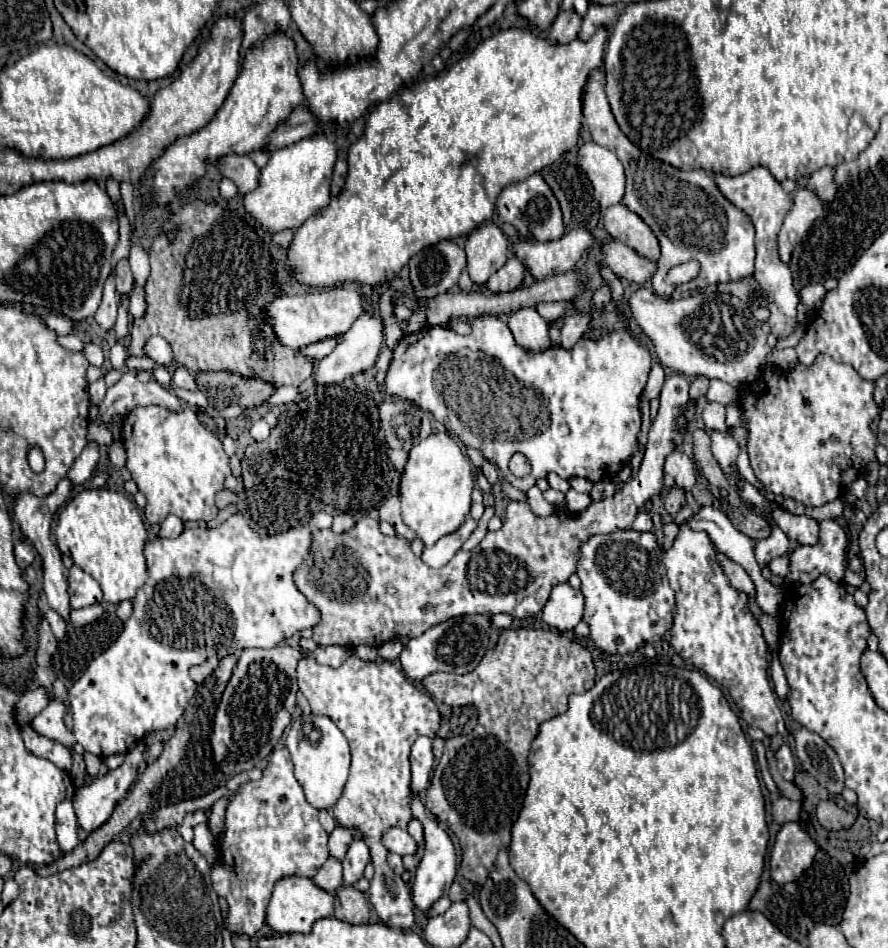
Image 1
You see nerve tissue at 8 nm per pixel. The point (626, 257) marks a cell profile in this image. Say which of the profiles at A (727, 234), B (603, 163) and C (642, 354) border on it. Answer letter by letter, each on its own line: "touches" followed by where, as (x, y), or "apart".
A: touches (653, 272)
B: apart
C: apart

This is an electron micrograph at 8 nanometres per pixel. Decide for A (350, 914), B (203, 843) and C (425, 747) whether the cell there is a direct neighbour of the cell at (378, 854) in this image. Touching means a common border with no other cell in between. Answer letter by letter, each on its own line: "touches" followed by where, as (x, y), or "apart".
A: touches (369, 903)
B: apart
C: touches (409, 759)

